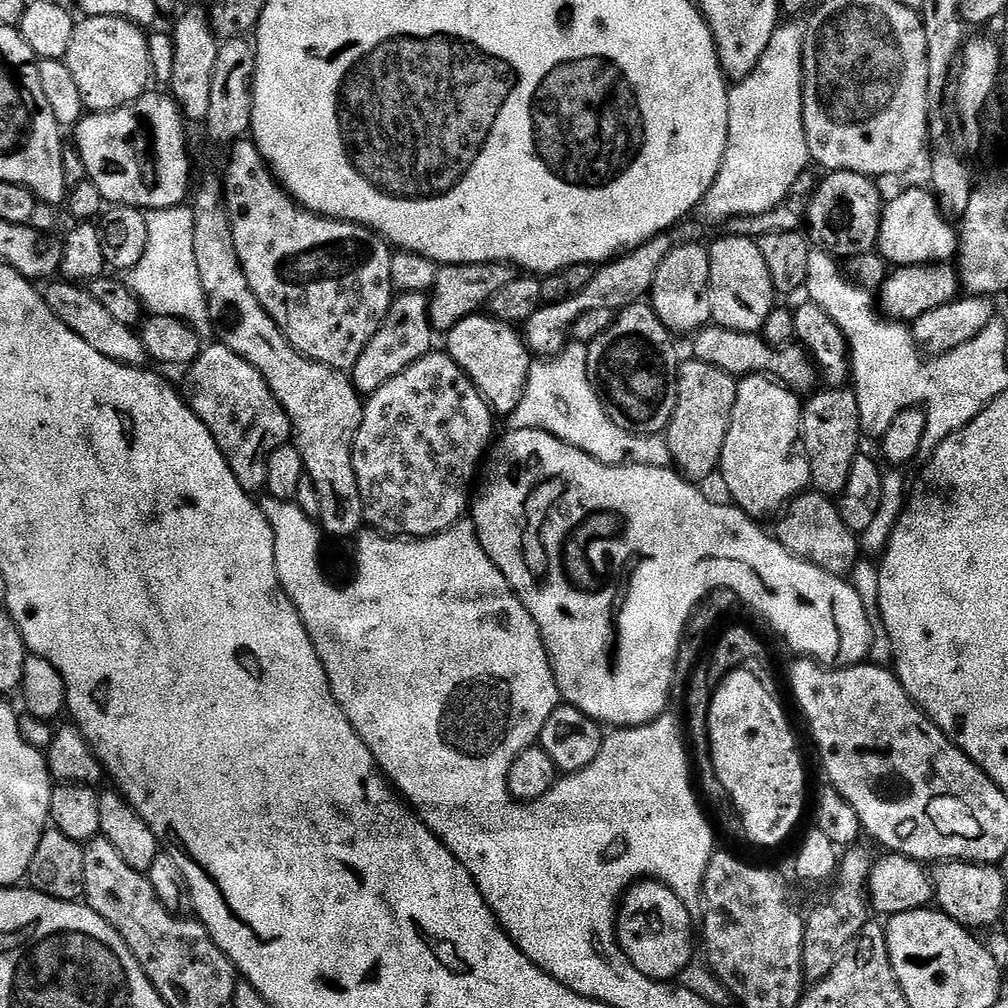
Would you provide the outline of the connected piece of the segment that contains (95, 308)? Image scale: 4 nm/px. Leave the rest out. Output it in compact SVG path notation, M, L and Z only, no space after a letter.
M52 282L47 285L47 287L49 286L48 292L46 288L43 298L50 306L50 310L54 310L54 314L62 322L66 322L66 326L70 326L70 330L74 330L74 334L78 334L78 338L82 338L82 342L90 342L90 346L94 346L94 350L98 350L98 354L106 354L106 358L119 364L140 366L145 363L144 344L133 329L122 326L122 322L117 322L87 290L82 290L79 283L56 283Z

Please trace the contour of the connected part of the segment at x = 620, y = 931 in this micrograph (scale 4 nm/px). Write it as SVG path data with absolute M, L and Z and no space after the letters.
M659 880L639 881L624 893L616 914L616 940L628 961L651 980L675 981L693 963L692 916L688 908L685 900Z

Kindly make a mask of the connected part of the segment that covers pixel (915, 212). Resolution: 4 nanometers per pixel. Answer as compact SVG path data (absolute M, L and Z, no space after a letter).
M908 188L885 203L878 251L889 265L939 264L951 261L957 255L957 229L941 212L939 199L924 188Z

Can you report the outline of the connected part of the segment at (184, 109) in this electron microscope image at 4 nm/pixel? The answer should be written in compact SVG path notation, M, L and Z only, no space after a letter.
M203 7L186 8L179 13L181 16L176 20L176 29L171 29L170 32L174 42L174 74L170 95L180 108L185 121L204 122L210 114L210 85L214 83L214 65L218 63L221 41L212 31L212 21L208 19Z

